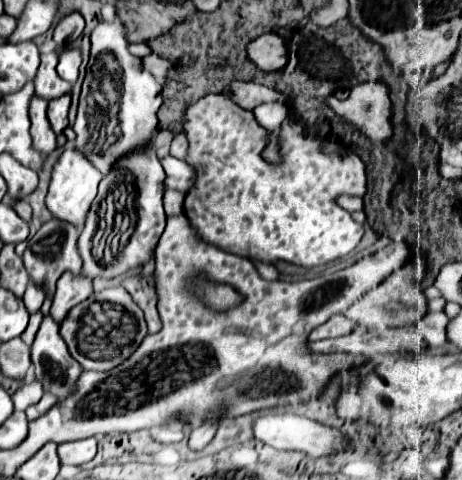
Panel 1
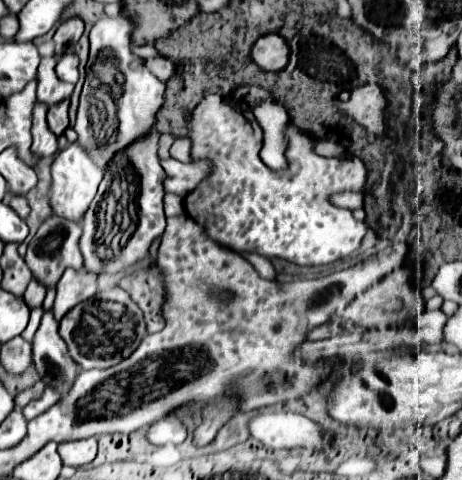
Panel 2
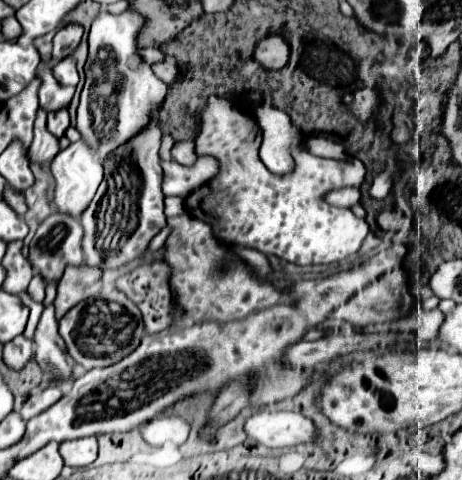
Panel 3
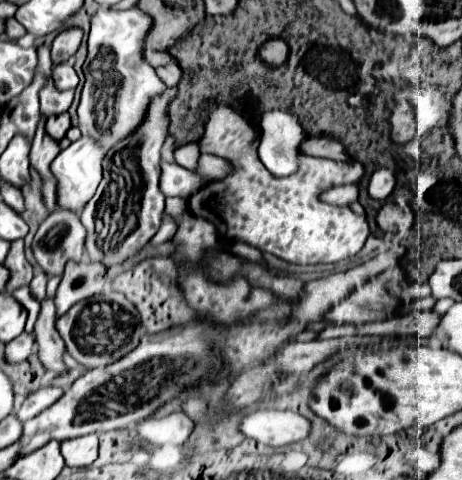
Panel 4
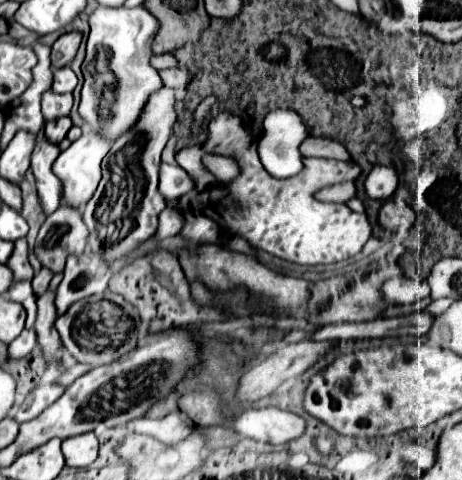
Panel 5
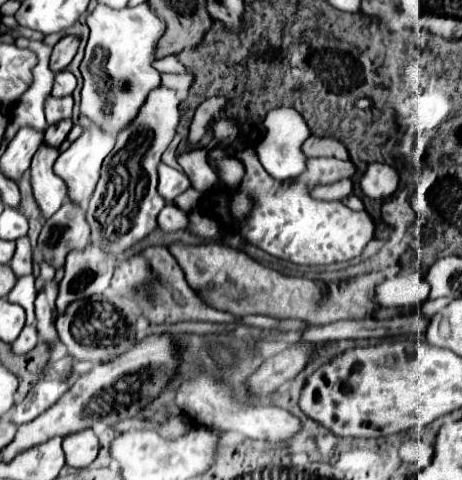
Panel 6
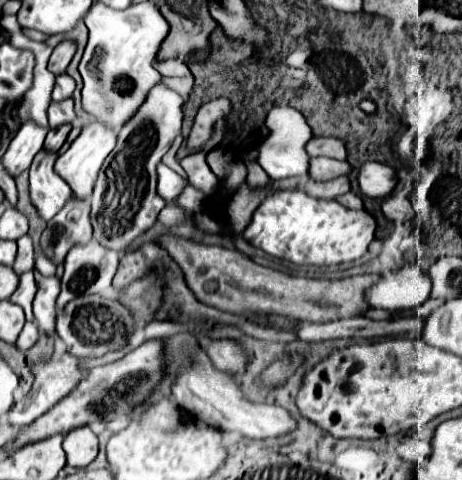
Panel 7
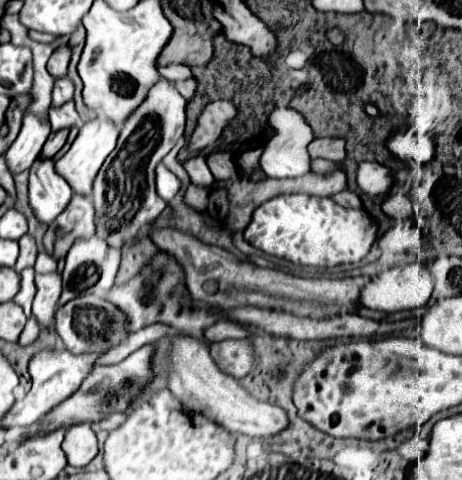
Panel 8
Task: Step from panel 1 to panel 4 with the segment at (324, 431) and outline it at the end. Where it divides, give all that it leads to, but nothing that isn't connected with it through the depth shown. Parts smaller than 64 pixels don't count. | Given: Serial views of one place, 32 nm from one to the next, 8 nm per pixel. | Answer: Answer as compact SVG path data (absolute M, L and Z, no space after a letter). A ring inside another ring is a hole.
M260 408L240 418L240 432L268 446L286 446L308 436L310 422L290 410Z

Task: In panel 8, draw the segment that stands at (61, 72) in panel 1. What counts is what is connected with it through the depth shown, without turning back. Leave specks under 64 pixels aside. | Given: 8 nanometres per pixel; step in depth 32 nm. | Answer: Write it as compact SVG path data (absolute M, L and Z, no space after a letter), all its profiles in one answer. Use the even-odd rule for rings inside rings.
M58 78L52 90L52 106L60 108L60 104L66 104L68 100L72 100L72 96L74 96L72 82L68 78Z

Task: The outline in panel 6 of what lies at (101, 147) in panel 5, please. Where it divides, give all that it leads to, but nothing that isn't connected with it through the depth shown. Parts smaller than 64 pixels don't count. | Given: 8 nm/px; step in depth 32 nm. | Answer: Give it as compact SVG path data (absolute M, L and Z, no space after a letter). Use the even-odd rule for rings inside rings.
M90 126L82 132L82 136L78 140L72 142L72 146L62 152L54 164L54 172L68 184L68 198L72 202L78 202L78 204L86 204L94 192L94 186L100 178L100 166L104 162L104 158L110 154L110 150L114 148L116 144L116 136L114 134L108 134L104 132L102 128L96 128L96 126Z

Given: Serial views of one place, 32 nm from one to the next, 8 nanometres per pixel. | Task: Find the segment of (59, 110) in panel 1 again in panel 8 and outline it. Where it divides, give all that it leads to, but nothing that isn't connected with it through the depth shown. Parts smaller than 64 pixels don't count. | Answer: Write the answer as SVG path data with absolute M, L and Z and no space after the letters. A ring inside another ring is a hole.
M64 130L64 132L52 132L50 138L46 140L42 152L40 152L40 160L50 160L50 158L54 158L56 152L64 146L66 138L68 138L68 130Z

